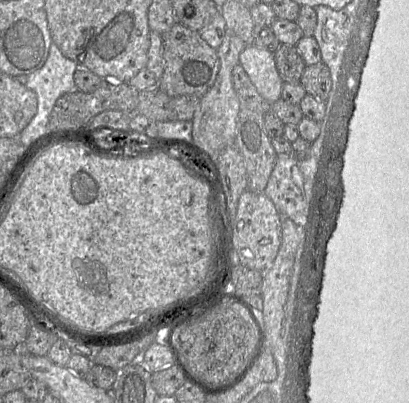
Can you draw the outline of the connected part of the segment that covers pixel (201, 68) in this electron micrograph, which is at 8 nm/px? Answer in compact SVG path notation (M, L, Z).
M179 22L160 34L163 45L163 74L158 81L158 87L171 98L180 95L203 96L214 84L219 71L220 62L216 49L201 37L200 32Z

